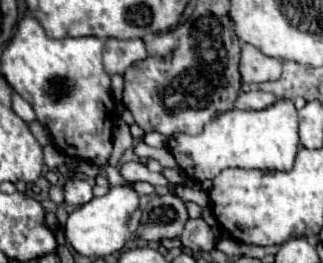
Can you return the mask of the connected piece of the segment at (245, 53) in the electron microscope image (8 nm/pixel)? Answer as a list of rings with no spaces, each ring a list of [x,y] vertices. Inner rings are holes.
[[[244,43],[240,59],[240,75],[244,83],[264,83],[276,81],[282,75],[282,61],[260,53],[256,47]]]

